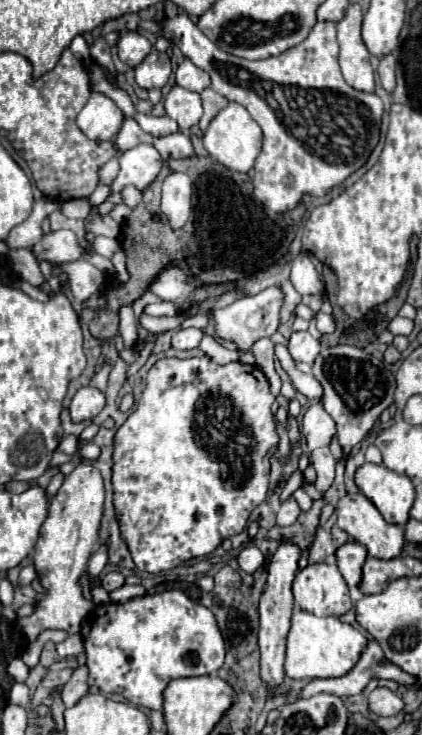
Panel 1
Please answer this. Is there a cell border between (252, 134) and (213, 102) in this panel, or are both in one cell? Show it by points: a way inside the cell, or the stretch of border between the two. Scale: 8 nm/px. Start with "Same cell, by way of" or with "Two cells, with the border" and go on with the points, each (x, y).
Two cells, with the border (201, 133), (205, 132), (209, 127), (210, 121), (229, 102)

